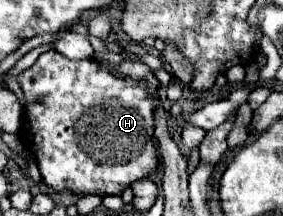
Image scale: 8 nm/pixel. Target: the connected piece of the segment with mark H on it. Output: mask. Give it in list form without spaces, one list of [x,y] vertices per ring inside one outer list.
[[[46,51],[30,69],[18,73],[16,79],[28,103],[18,137],[34,155],[42,181],[54,191],[68,189],[78,195],[122,195],[122,191],[136,179],[154,175],[158,167],[158,153],[154,149],[154,99],[148,87],[138,83],[158,83],[158,79],[144,63],[124,61],[120,77],[110,73],[106,67],[96,65],[94,59],[70,61],[56,51]]]

